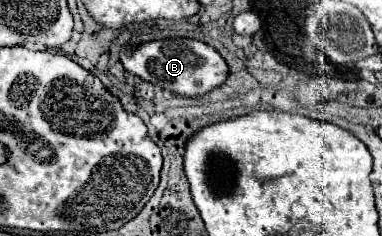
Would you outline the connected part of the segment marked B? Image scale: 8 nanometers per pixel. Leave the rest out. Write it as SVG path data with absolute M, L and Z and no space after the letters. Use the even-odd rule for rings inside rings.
M161 39L141 43L139 47L123 47L119 59L125 71L183 97L205 95L207 91L219 87L229 75L223 57L211 45L197 39Z

